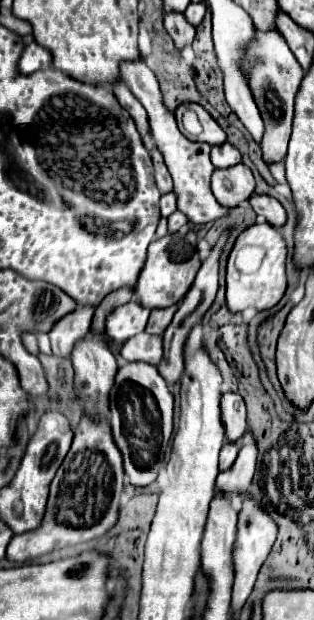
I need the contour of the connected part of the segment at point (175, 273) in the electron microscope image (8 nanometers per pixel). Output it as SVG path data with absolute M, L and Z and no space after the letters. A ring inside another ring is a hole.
M189 231L185 235L183 233L169 233L161 239L155 239L149 245L145 267L139 273L139 281L135 287L135 299L143 307L149 307L149 309L175 305L189 291L199 267L201 267L201 259L197 253L197 239L195 239L193 231Z

